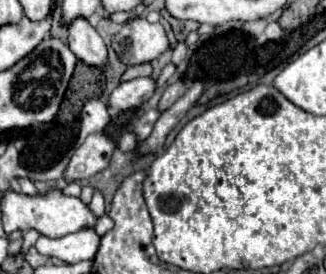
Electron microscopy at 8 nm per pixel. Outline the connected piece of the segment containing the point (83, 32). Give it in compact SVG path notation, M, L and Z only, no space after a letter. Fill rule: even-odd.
M83 18L69 26L69 48L87 66L103 68L107 64L107 46L103 38Z

